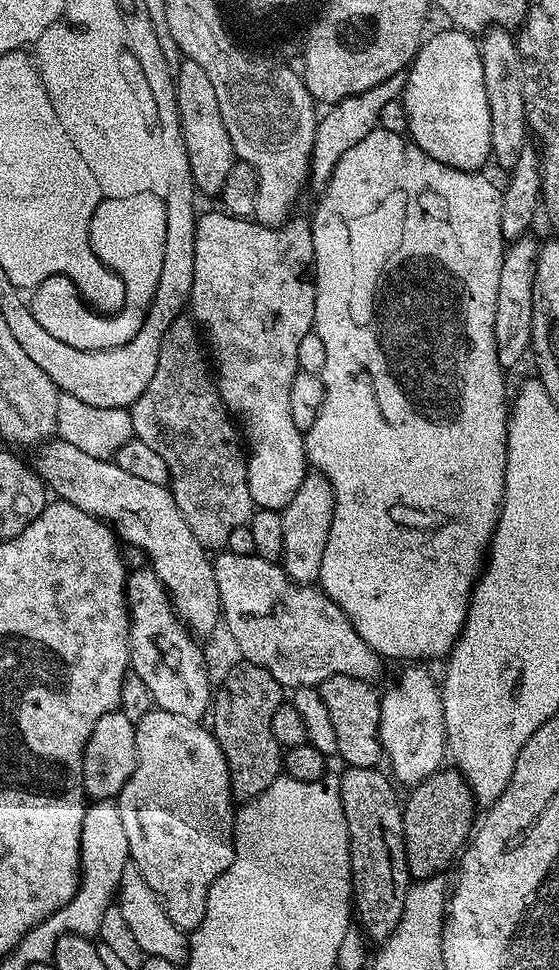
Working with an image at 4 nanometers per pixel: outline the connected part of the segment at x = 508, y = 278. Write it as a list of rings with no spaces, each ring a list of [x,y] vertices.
[[[504,249],[502,278],[498,278],[498,306],[494,310],[494,338],[501,368],[511,370],[532,346],[532,319],[534,318],[534,274],[536,256],[540,250]]]

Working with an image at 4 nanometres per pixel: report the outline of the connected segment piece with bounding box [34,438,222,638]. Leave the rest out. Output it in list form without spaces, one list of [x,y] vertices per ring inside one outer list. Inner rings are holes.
[[[59,438],[39,445],[37,452],[40,453],[34,467],[51,495],[107,522],[125,545],[133,544],[138,551],[145,552],[147,563],[154,574],[158,574],[162,586],[172,598],[172,607],[188,631],[196,638],[211,636],[222,620],[212,560],[198,538],[194,538],[190,526],[186,526],[186,518],[182,518],[182,510],[178,510],[171,491],[163,484],[146,482],[129,474],[111,459],[85,454],[78,450],[78,446],[70,446],[70,442]]]

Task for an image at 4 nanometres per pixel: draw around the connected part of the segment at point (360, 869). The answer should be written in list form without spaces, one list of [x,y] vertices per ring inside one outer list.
[[[345,767],[343,771],[338,787],[350,842],[354,920],[364,920],[364,928],[368,928],[372,936],[384,936],[392,924],[400,921],[400,907],[406,902],[410,889],[402,800],[396,797],[393,781],[385,773],[384,777],[379,767]]]

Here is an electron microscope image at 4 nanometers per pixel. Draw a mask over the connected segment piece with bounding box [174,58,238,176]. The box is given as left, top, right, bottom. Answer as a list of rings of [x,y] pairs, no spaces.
[[[187,58],[175,65],[176,105],[180,111],[186,112],[186,134],[188,136],[188,152],[190,153],[190,174],[230,174],[236,165],[236,151],[230,142],[230,134],[226,134],[226,122],[222,122],[222,110],[218,110],[218,97],[214,86],[210,83],[206,70],[198,66],[198,62]]]

